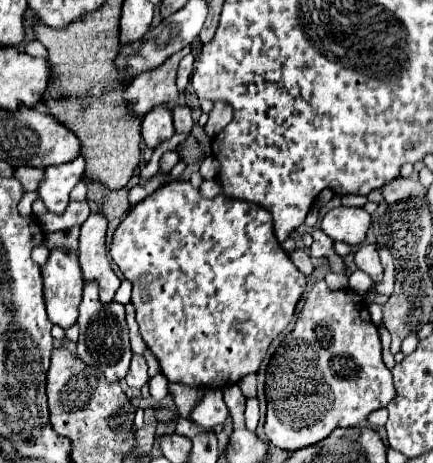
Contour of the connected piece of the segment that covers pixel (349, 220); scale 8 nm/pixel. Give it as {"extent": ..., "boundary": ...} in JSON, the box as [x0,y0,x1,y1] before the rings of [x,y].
{"extent":[321,207,371,245],"boundary":[[[337,207],[331,209],[323,221],[321,229],[333,239],[349,245],[359,245],[371,225],[371,215],[363,207]]]}

